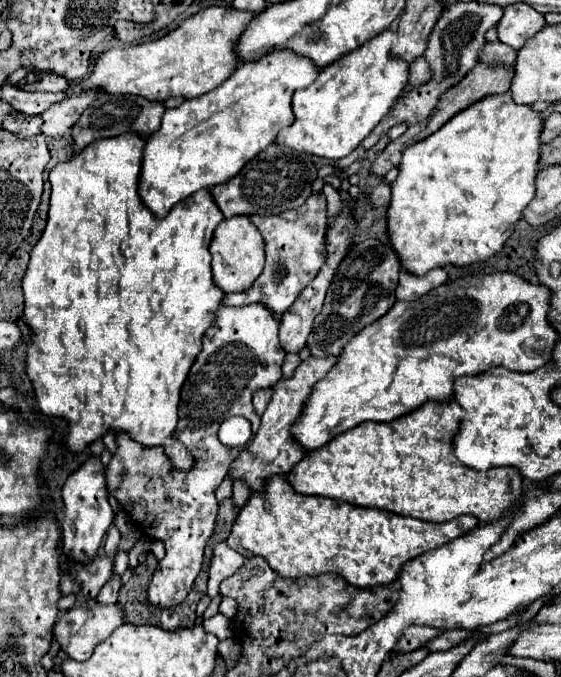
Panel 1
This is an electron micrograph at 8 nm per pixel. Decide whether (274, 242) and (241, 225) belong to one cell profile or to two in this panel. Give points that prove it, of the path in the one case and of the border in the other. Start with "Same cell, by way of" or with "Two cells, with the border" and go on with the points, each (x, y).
Two cells, with the border (246, 289), (249, 289), (253, 282), (261, 275), (266, 260), (263, 236), (261, 236), (258, 228), (251, 222), (250, 217)

